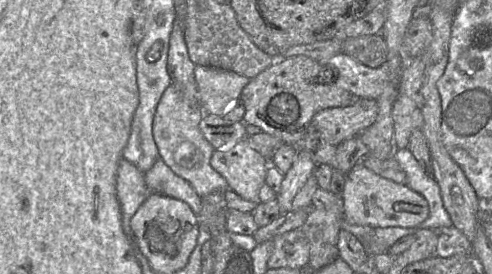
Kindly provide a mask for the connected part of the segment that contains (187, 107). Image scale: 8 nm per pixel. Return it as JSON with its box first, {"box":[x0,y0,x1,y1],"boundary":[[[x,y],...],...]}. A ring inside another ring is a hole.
{"box":[153,83,228,198],"boundary":[[[171,83],[157,105],[153,120],[153,137],[160,158],[176,175],[188,181],[201,198],[209,193],[225,191],[228,188],[226,180],[210,165],[210,158],[215,148],[199,129],[199,123],[204,114],[198,102],[190,102]]]}

